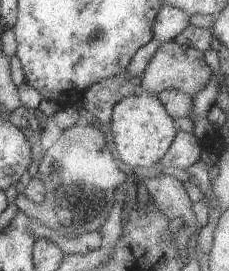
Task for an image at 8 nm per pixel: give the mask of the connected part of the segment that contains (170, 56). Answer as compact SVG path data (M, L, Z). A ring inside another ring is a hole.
M176 40L163 42L151 56L141 77L142 90L157 95L166 89L178 89L192 96L200 92L211 79L213 70L206 64L205 56L201 50L194 47L185 47Z

